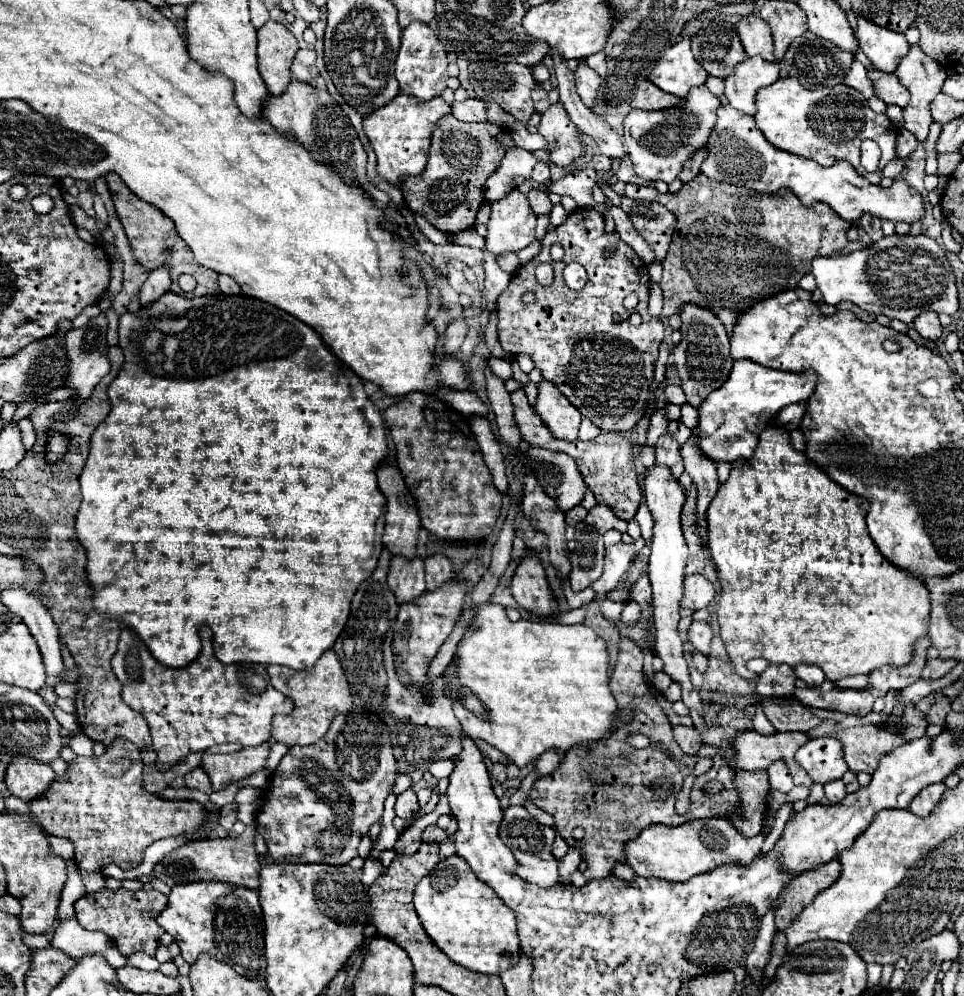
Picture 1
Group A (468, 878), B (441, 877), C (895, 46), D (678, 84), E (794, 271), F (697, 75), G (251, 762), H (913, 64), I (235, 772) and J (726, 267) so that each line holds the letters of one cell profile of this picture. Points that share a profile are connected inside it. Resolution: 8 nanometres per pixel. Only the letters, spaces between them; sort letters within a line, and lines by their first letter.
A B
C
D F
E J
G I
H

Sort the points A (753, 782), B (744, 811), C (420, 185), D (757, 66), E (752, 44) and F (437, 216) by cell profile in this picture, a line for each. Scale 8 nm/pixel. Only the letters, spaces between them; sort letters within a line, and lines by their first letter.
A B
C F
D
E

